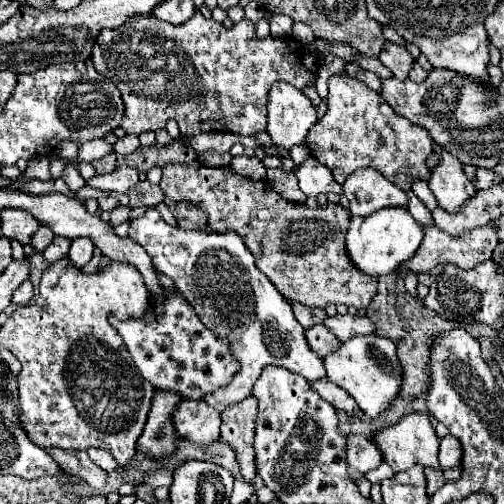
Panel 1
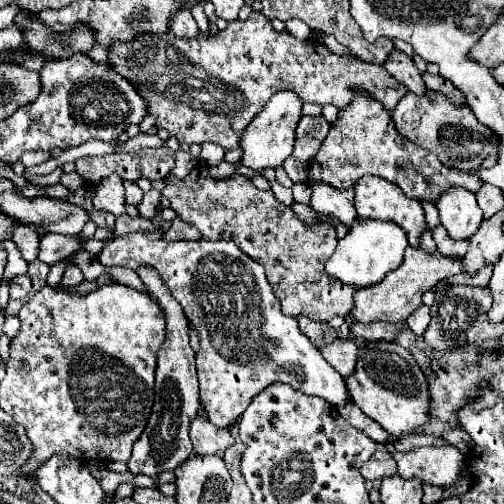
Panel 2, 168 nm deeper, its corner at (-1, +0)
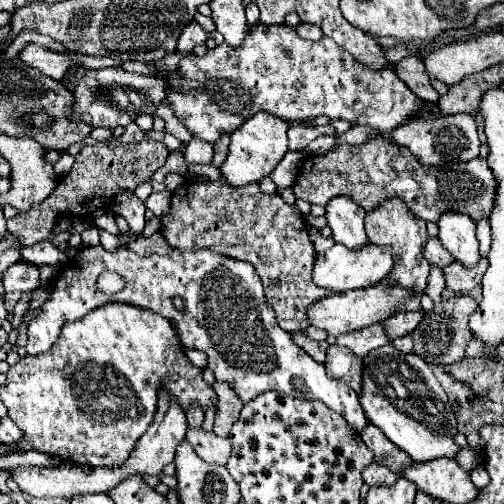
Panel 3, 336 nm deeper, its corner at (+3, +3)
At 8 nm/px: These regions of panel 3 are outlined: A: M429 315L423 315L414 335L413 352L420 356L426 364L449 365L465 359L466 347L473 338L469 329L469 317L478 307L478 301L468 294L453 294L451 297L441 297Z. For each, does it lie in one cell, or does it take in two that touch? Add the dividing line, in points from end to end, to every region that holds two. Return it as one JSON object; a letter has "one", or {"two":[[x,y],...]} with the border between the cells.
{"A":"one"}

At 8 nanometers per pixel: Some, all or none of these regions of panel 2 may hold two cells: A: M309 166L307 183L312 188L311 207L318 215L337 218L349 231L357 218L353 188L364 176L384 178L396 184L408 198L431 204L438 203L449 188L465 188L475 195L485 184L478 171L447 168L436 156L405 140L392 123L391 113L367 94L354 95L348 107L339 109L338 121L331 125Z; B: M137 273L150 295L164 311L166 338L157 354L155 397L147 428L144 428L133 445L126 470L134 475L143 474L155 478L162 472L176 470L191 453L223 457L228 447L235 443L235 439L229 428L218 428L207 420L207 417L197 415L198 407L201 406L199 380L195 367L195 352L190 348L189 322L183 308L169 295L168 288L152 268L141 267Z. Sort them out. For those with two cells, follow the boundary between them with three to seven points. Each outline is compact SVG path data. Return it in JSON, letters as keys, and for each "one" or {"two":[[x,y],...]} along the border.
{"A":{"two":[[311,185],[320,182],[335,187],[338,190],[352,189]]},"B":{"two":[[197,415],[190,422],[188,428],[188,436],[193,452]]}}

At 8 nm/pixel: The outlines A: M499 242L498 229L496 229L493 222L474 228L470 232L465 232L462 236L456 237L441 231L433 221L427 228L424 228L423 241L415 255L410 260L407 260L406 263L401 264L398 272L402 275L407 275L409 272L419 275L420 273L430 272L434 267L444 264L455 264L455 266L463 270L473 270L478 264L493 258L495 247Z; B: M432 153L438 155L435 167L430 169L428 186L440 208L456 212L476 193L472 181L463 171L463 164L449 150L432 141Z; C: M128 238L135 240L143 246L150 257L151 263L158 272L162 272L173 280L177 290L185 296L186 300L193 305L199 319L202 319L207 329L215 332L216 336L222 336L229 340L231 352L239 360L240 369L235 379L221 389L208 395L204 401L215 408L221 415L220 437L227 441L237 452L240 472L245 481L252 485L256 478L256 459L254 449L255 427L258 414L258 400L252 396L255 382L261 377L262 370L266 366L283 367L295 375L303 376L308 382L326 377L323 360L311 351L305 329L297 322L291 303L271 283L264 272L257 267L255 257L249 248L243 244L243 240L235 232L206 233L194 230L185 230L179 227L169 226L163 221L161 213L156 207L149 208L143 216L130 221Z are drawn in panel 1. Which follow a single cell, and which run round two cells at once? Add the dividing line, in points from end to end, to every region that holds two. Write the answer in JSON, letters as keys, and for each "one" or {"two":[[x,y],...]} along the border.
{"A":"one","B":"one","C":{"two":[[251,395],[240,401],[230,403],[220,413]]}}

